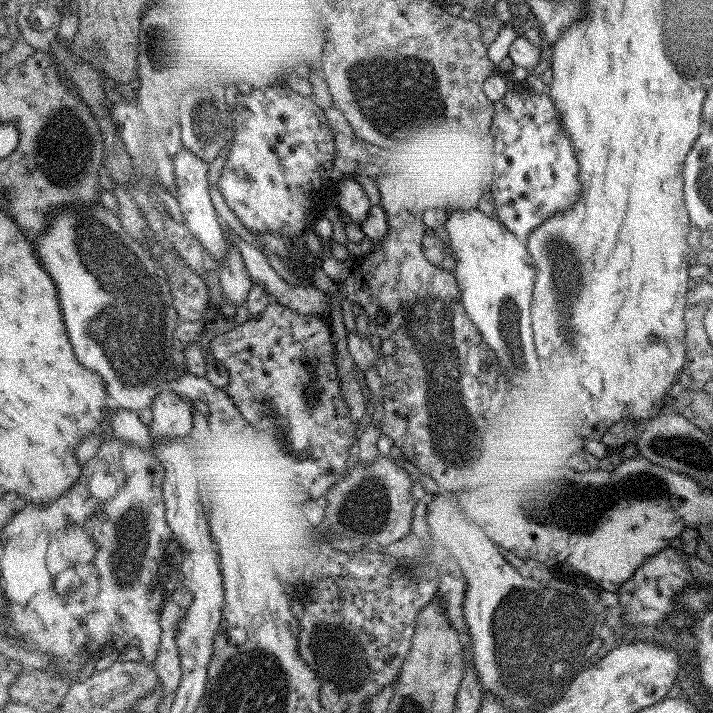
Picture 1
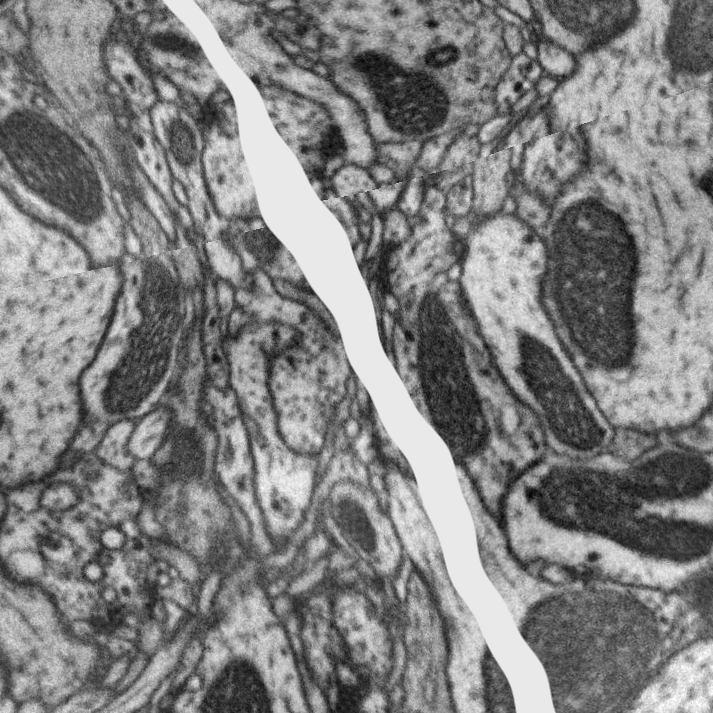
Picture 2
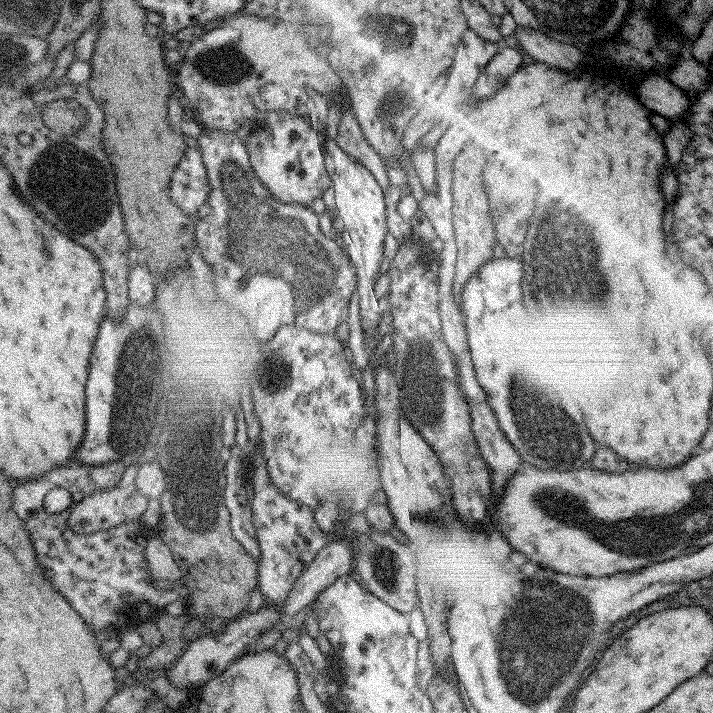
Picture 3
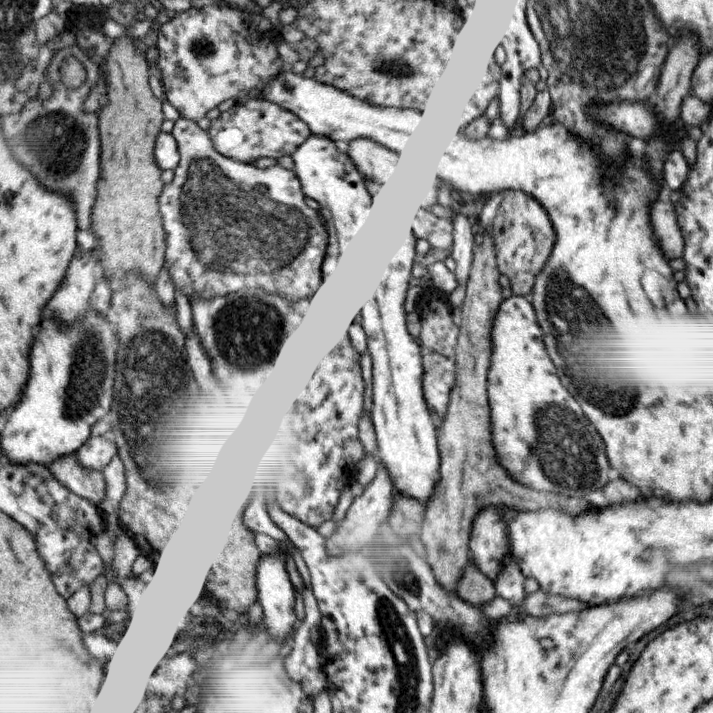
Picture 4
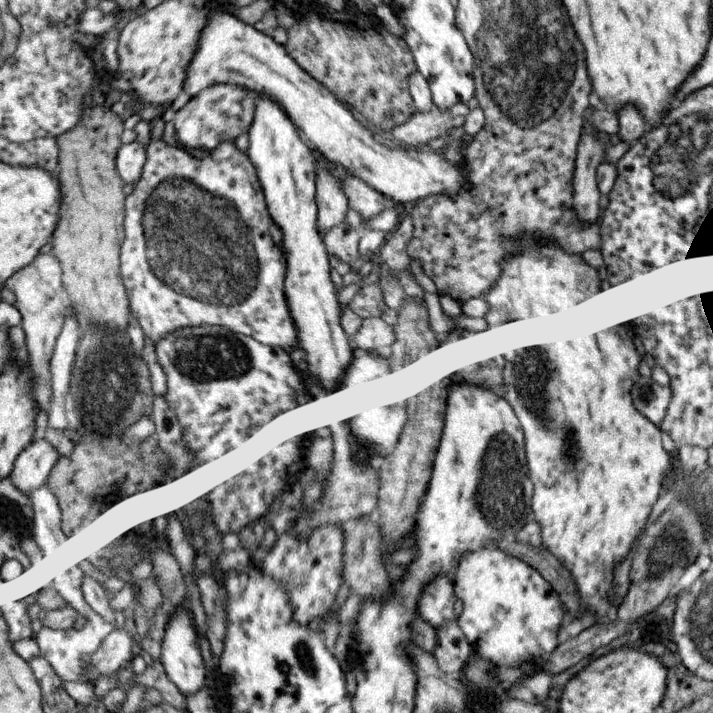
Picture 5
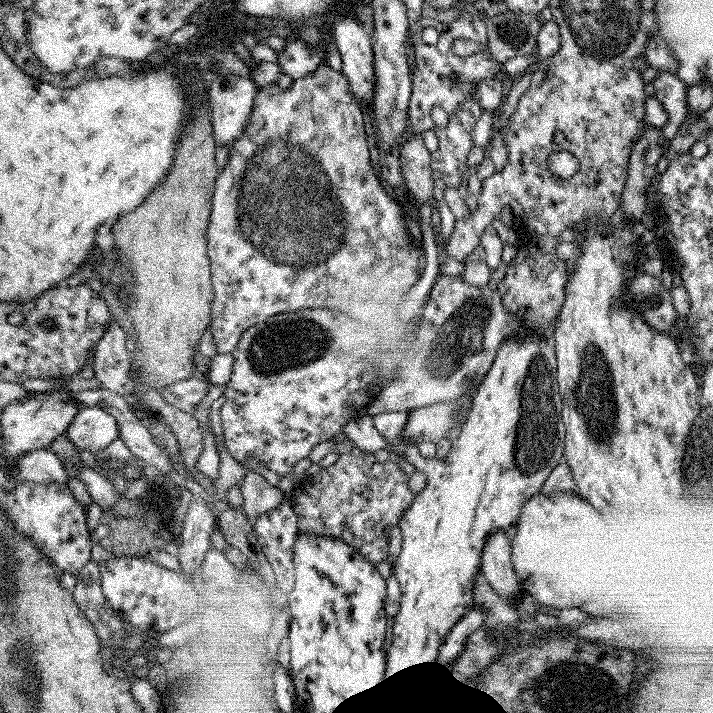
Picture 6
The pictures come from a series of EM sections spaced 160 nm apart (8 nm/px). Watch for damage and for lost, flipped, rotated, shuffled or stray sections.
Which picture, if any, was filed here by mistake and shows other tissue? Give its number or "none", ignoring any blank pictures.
none

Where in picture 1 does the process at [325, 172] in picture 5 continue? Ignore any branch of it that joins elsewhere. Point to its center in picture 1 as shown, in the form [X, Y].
[411, 77]

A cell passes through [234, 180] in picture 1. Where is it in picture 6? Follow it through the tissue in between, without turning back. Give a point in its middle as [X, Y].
[303, 55]

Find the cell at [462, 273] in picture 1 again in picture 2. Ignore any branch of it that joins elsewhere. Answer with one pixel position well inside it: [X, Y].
[500, 274]

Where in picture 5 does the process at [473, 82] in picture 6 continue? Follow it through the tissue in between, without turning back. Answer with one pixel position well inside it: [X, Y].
[365, 200]

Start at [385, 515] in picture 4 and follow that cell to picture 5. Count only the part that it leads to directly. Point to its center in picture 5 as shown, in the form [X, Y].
[354, 487]

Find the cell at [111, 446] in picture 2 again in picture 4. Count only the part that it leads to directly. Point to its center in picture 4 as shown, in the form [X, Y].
[69, 470]

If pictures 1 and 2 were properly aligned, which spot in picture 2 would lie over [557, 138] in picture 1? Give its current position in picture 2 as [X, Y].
[596, 129]

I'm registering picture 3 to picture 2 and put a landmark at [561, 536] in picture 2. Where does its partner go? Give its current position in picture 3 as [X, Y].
[530, 528]

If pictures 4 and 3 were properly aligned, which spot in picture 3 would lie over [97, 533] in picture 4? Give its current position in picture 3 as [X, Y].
[129, 563]

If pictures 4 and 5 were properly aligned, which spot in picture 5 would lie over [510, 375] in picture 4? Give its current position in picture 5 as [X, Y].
[462, 398]

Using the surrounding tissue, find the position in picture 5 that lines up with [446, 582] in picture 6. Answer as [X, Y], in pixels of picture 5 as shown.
[399, 653]

